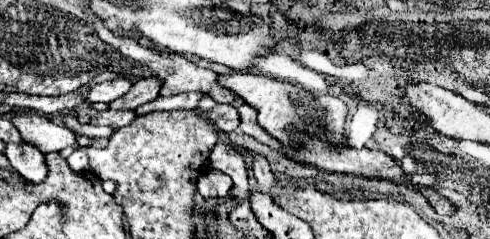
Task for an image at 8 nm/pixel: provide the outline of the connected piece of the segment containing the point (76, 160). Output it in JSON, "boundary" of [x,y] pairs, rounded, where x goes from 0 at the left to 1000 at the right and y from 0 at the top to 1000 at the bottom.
{"boundary":[[[176,619],[155,628],[143,644],[139,686],[147,695],[147,711],[180,711],[180,661],[176,661]]]}

